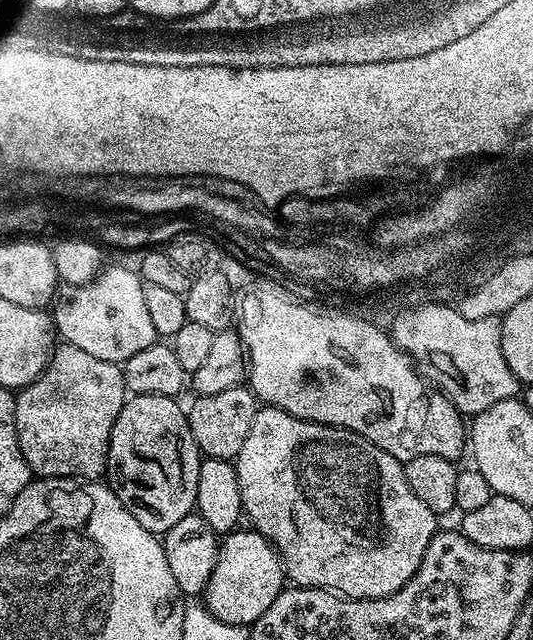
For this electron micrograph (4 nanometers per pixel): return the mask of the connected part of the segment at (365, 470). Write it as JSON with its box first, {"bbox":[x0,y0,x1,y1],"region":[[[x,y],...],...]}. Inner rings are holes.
{"bbox":[234,407,438,601],"region":[[[271,407],[257,408],[254,423],[250,427],[250,435],[246,435],[246,443],[242,443],[242,451],[234,458],[236,474],[238,475],[238,491],[243,512],[251,521],[251,528],[261,533],[268,542],[276,548],[280,562],[284,565],[287,580],[293,586],[305,589],[327,589],[339,591],[343,596],[358,601],[374,599],[375,597],[389,597],[398,591],[418,571],[422,563],[422,555],[426,555],[426,547],[430,547],[430,539],[438,531],[438,515],[410,491],[410,483],[406,483],[406,475],[401,461],[394,455],[382,451],[374,443],[370,443],[357,433],[348,429],[335,429],[332,425],[319,425],[313,421],[303,421],[281,409]]]}

